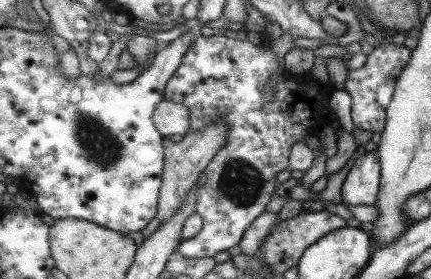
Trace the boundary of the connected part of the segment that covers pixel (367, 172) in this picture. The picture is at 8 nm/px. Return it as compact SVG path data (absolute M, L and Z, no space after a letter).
M376 150L360 151L360 156L350 163L340 189L340 201L344 207L374 206L379 194L378 161Z

